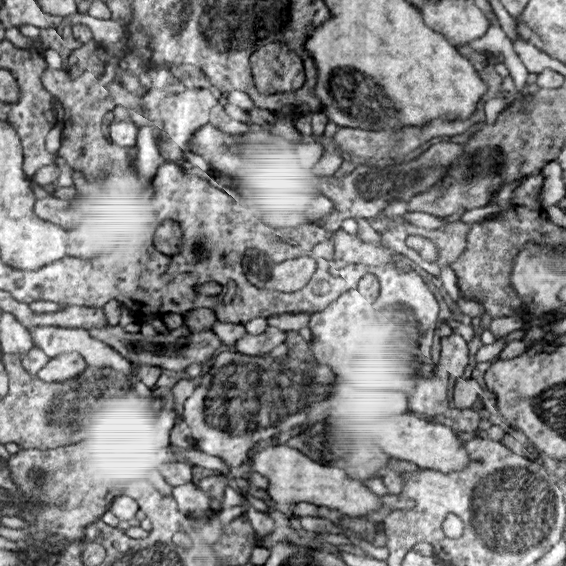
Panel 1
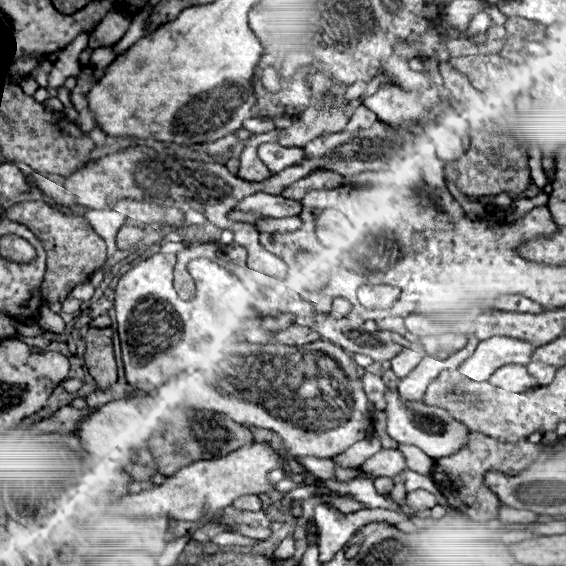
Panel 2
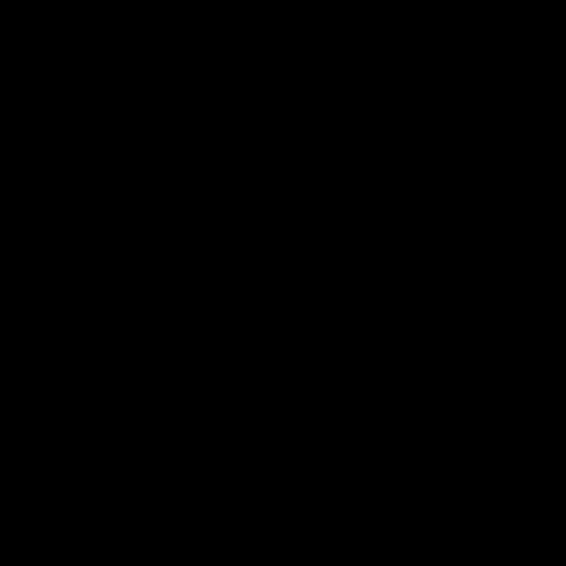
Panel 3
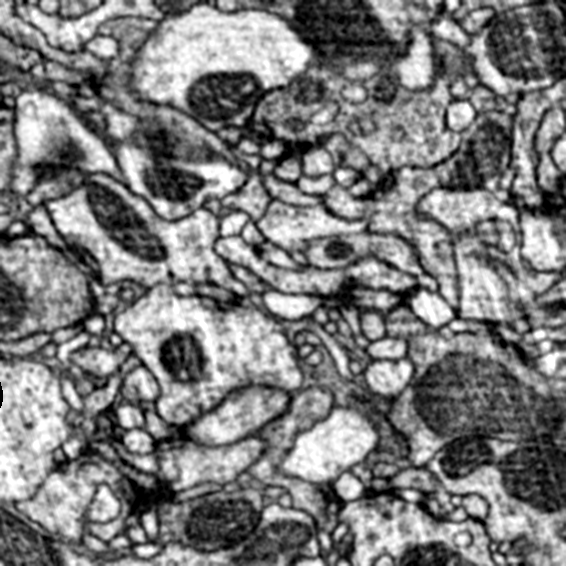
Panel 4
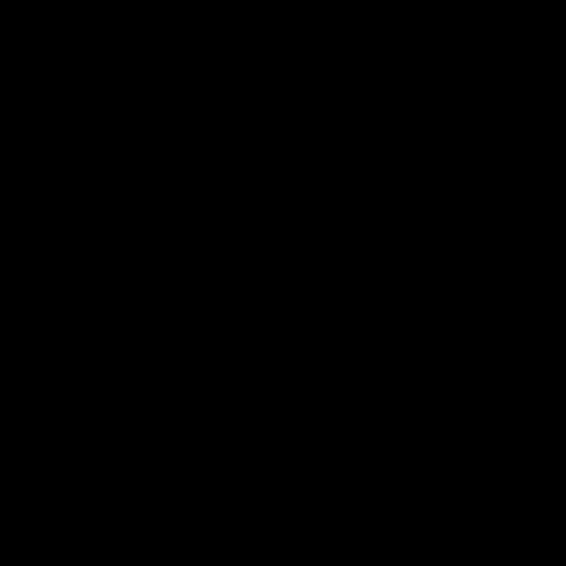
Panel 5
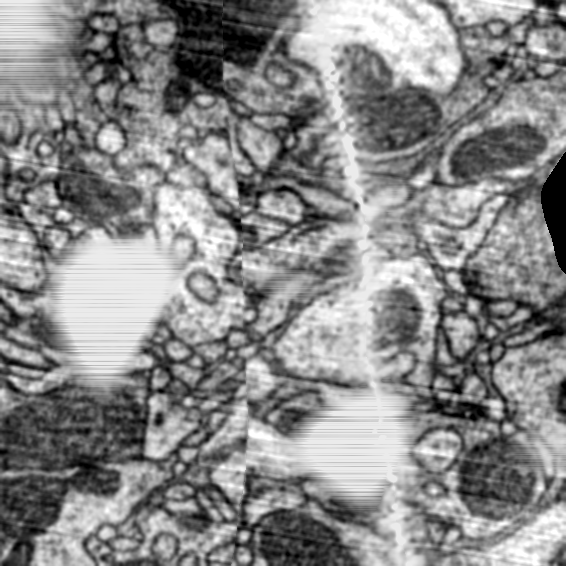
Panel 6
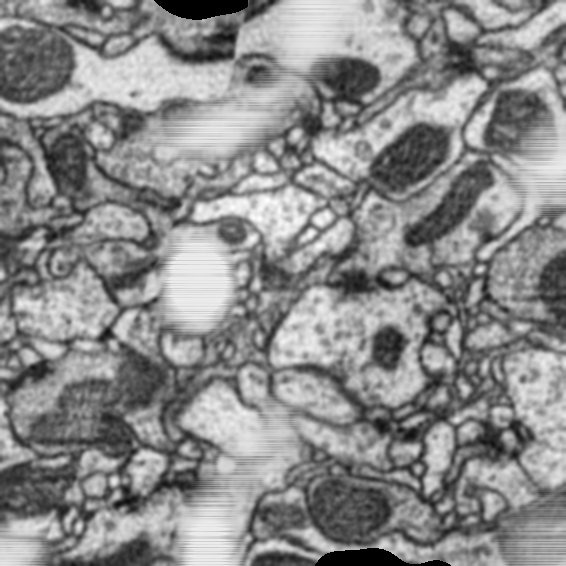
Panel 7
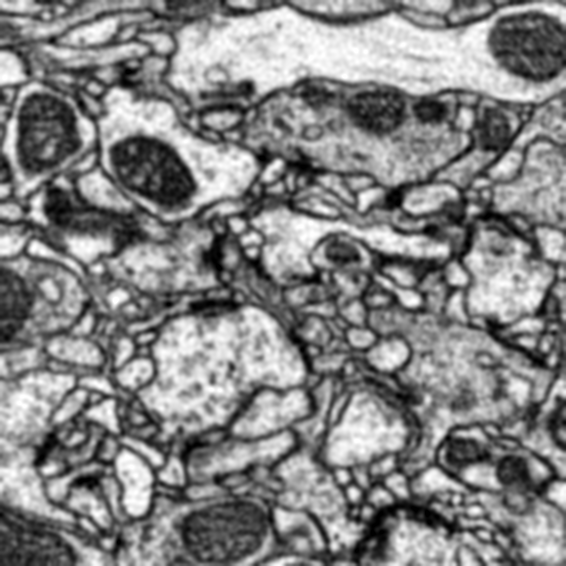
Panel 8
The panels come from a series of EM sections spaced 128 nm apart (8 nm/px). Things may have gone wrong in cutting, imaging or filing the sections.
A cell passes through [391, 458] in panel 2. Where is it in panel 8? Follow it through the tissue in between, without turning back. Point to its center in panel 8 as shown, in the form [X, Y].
[379, 468]

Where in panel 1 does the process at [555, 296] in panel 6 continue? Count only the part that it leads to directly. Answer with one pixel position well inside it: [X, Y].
[484, 270]

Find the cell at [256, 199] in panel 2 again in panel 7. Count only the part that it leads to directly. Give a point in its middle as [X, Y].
[281, 215]

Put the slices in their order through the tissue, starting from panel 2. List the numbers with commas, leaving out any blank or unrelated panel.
2, 1, 6, 4, 7, 8

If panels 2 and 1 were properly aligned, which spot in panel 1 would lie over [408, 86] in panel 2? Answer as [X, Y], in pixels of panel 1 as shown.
[173, 78]

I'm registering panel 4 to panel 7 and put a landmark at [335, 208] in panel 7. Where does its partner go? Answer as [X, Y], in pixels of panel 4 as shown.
[237, 227]

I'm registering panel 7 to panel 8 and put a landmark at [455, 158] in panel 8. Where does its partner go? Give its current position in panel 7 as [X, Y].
[103, 177]

